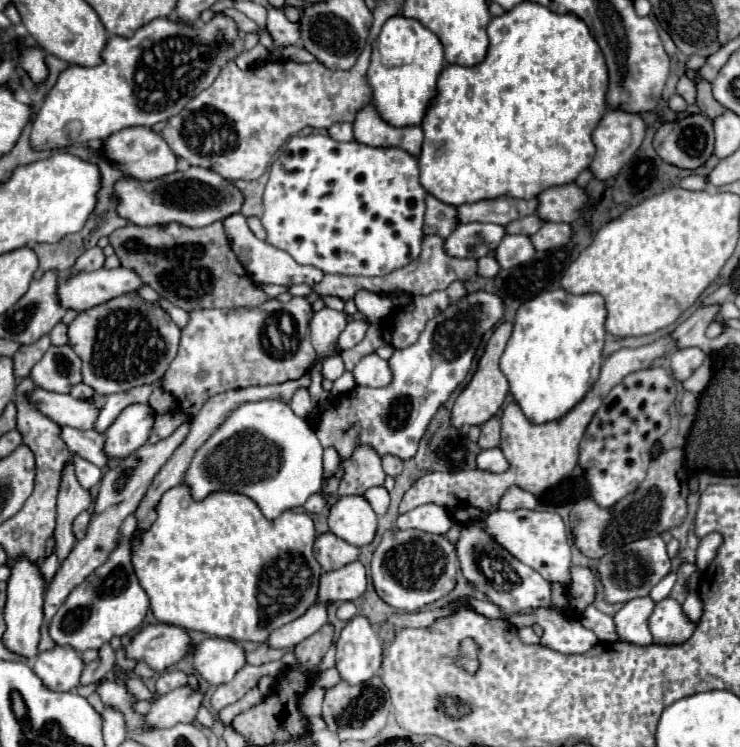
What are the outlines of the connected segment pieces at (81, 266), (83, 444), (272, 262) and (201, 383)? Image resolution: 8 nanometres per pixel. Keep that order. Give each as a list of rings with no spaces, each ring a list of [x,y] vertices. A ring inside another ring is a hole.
[[[98,246],[86,250],[78,260],[76,264],[72,266],[76,272],[90,272],[90,270],[98,270],[104,266],[104,254]]]
[[[70,426],[62,428],[62,440],[70,448],[70,452],[80,454],[88,462],[104,468],[108,464],[108,454],[104,454],[104,436],[94,430],[76,430]]]
[[[232,214],[224,220],[224,230],[226,230],[226,236],[232,244],[232,250],[234,254],[238,256],[240,264],[244,266],[244,270],[248,270],[248,276],[254,280],[254,282],[266,282],[266,284],[282,284],[282,286],[292,286],[292,284],[318,284],[322,278],[324,278],[324,272],[314,268],[314,266],[302,266],[298,264],[288,252],[284,250],[278,250],[274,246],[268,246],[266,242],[258,240],[248,224],[246,224],[246,218],[242,214]]]
[[[294,296],[286,304],[278,300],[266,300],[256,308],[192,310],[188,326],[182,328],[178,356],[162,376],[162,388],[172,392],[180,400],[178,408],[182,412],[194,416],[208,398],[224,390],[268,386],[300,378],[300,374],[306,374],[316,360],[316,352],[308,338],[308,324],[312,320],[312,314],[312,304],[300,296]],[[282,312],[288,312],[294,318],[298,346],[282,346],[280,342],[276,350],[276,344],[270,346],[276,338],[268,338],[270,330],[266,330],[266,318]]]

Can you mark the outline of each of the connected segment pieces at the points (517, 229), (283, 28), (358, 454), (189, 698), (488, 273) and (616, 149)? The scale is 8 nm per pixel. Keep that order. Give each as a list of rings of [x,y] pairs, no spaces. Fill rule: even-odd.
[[[532,214],[532,216],[528,216],[528,218],[520,218],[520,220],[516,220],[516,222],[510,222],[510,224],[504,226],[504,228],[506,228],[506,234],[526,234],[526,236],[530,236],[530,234],[534,234],[542,224],[544,224],[544,222],[542,222],[536,214]]]
[[[268,10],[266,30],[274,38],[274,54],[282,58],[282,50],[292,44],[300,44],[300,22],[286,18],[284,10]]]
[[[358,444],[348,460],[344,460],[344,476],[340,480],[338,494],[364,494],[372,486],[384,484],[384,470],[380,456],[372,446]]]
[[[184,686],[158,696],[150,704],[150,710],[142,716],[142,722],[148,728],[170,728],[180,722],[194,722],[200,704],[202,694],[190,686]]]
[[[484,256],[484,258],[478,260],[478,270],[476,270],[478,276],[492,278],[492,276],[498,274],[498,270],[500,270],[500,266],[498,266],[498,262],[492,256]]]
[[[608,110],[604,114],[604,118],[600,120],[600,124],[596,126],[596,130],[592,132],[592,140],[594,140],[594,146],[596,146],[596,156],[590,164],[592,176],[598,178],[598,180],[614,178],[620,172],[620,168],[640,148],[640,144],[644,140],[644,132],[646,132],[646,126],[644,126],[640,114],[628,114],[628,112],[622,112],[622,110]]]

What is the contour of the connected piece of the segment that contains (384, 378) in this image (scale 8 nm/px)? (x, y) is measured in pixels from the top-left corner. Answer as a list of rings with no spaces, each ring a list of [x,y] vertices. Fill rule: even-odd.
[[[378,354],[364,356],[356,368],[352,370],[356,384],[370,386],[370,388],[384,388],[392,382],[392,370],[386,360],[382,360]]]

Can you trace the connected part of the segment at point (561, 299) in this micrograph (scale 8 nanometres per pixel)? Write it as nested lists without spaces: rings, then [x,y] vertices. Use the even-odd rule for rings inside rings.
[[[562,288],[542,292],[516,310],[512,336],[500,370],[522,412],[534,422],[554,422],[572,410],[598,380],[604,348],[606,308],[600,294],[574,296]]]

